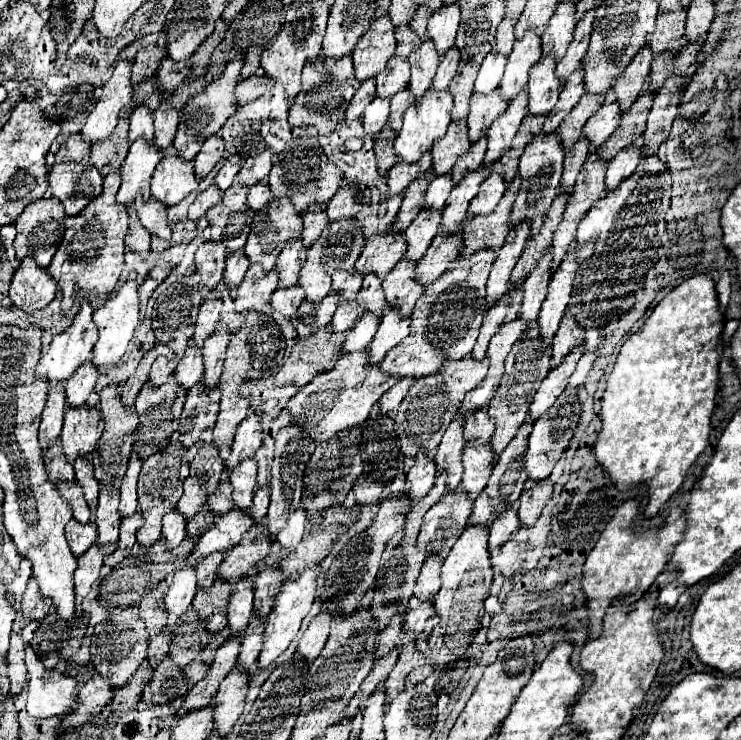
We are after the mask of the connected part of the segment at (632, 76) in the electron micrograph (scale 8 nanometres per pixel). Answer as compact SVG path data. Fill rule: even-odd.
M644 46L644 50L640 50L640 54L636 54L636 58L630 62L628 70L624 72L624 78L616 82L614 94L622 112L626 112L642 92L650 72L650 62L652 62L652 50Z

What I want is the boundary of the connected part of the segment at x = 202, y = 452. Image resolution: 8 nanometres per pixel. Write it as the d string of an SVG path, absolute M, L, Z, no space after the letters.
M208 444L198 450L194 460L190 462L190 474L184 480L184 494L176 504L176 512L182 514L186 520L192 518L216 492L220 478L224 472L224 462L218 450Z

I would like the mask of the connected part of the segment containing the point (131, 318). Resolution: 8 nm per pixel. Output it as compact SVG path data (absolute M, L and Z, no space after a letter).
M130 274L128 282L118 290L118 294L114 298L110 298L102 308L98 308L94 312L94 324L98 326L100 338L92 350L92 364L102 372L106 368L106 364L118 364L120 358L126 352L126 346L138 326L138 288L136 288L136 276Z

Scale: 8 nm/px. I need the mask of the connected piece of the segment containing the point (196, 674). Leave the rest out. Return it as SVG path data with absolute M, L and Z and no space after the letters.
M194 660L192 664L188 664L188 666L184 668L184 674L186 674L186 680L188 680L188 682L196 682L196 680L200 680L200 678L204 676L206 668L208 668L206 664L202 664L202 662Z

